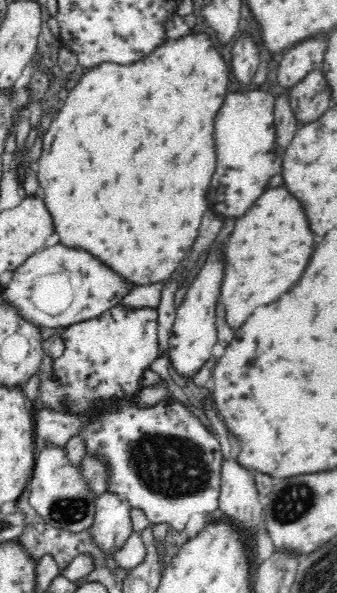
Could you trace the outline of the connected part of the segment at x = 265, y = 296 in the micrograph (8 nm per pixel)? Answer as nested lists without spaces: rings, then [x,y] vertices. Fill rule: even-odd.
[[[268,189],[260,199],[242,215],[224,245],[224,281],[220,303],[226,311],[227,324],[238,329],[254,311],[254,305],[268,305],[276,301],[304,273],[308,259],[314,251],[314,235],[308,227],[300,203],[284,189]]]

